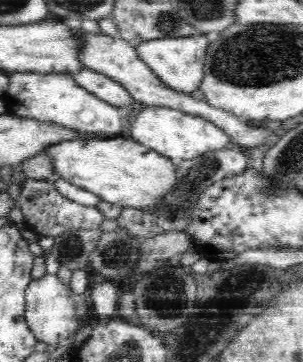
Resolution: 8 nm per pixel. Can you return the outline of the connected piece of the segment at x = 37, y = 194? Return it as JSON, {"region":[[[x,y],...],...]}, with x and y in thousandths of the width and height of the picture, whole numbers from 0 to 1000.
{"region":[[[89,494],[69,517],[63,544],[86,627],[142,652],[182,655],[221,630],[323,630],[350,602],[323,566],[274,566],[195,530],[172,494]]]}

